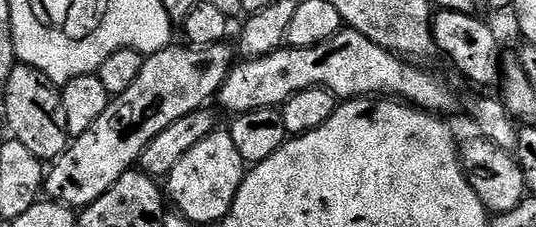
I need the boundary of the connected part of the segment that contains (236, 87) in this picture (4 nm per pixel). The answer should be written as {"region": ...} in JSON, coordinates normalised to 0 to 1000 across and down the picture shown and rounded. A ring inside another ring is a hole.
{"region":[[[642,128],[599,198],[530,203],[489,242],[485,260],[461,260],[448,295],[446,282],[433,291],[412,374],[405,454],[425,489],[427,511],[440,515],[476,485],[526,476],[543,423],[586,383],[604,383],[640,445],[679,427],[735,427],[785,489],[834,515],[849,471],[849,419],[823,335],[789,295],[795,291],[711,216],[711,198],[688,181],[688,163],[674,145]]]}

